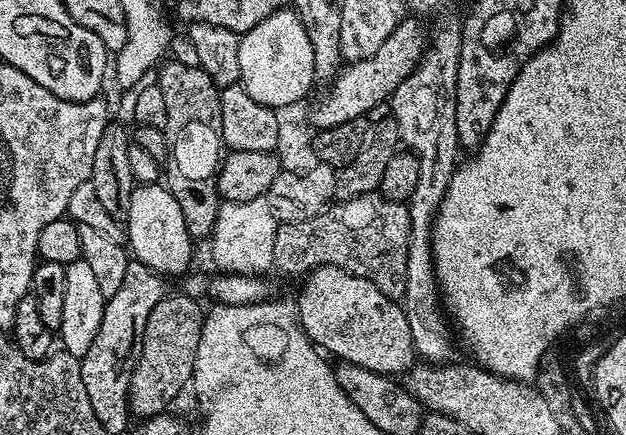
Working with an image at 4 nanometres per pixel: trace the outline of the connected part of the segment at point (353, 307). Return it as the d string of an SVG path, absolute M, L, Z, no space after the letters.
M323 264L314 268L304 277L305 285L301 293L295 299L297 317L301 328L308 339L322 353L337 356L338 361L345 361L355 366L365 367L367 370L377 371L381 375L396 377L404 373L414 363L415 353L411 342L411 326L407 326L407 314L404 307L398 301L387 298L371 282L362 276L356 276L353 272L343 270L339 266Z

